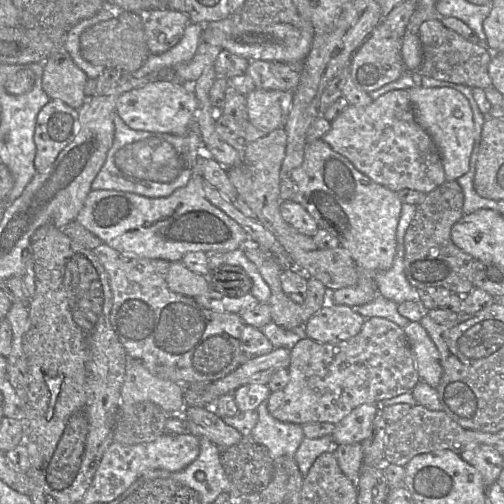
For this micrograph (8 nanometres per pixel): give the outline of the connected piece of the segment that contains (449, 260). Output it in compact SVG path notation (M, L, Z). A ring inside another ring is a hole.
M446 181L417 205L405 237L404 270L414 288L441 286L461 296L473 288L472 266L476 259L458 248L451 239L451 229L463 216L464 194L455 181Z

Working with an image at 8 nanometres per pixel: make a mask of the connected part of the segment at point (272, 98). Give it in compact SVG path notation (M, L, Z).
M254 89L246 96L249 121L265 135L283 127L293 96L292 91Z

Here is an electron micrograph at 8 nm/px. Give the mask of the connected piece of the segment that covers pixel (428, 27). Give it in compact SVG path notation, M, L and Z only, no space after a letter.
M439 19L423 22L419 28L419 36L423 47L423 62L417 71L409 72L419 72L422 76L427 76L440 81L461 84L470 88L482 88L485 90L492 85L491 77L488 73L488 64L493 53L499 52L491 52L481 42L473 43L468 41L455 31L446 28Z

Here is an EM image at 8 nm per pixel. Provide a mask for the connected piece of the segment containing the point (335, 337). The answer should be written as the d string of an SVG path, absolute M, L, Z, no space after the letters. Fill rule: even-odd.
M333 302L318 310L304 325L308 338L320 342L338 342L356 336L362 329L366 318L347 305Z

